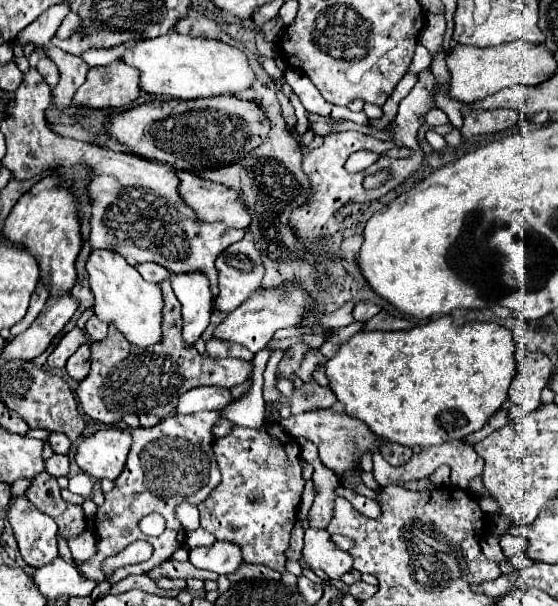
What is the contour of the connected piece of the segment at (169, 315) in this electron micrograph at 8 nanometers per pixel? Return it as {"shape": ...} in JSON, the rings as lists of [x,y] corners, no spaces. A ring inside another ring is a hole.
{"shape":[[[169,281],[161,283],[165,307],[163,307],[163,341],[151,349],[135,349],[119,337],[117,329],[109,329],[105,341],[91,345],[91,371],[79,383],[77,397],[83,413],[105,425],[115,425],[125,413],[141,415],[153,413],[157,417],[167,417],[175,413],[177,401],[183,393],[203,385],[231,387],[243,383],[251,377],[253,365],[241,359],[211,359],[201,357],[195,347],[183,345],[181,333],[181,309],[179,301],[171,289]]]}

